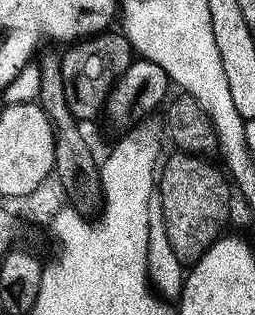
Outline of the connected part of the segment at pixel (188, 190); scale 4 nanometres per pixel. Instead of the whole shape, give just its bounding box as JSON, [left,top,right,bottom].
[157,152,233,264]

